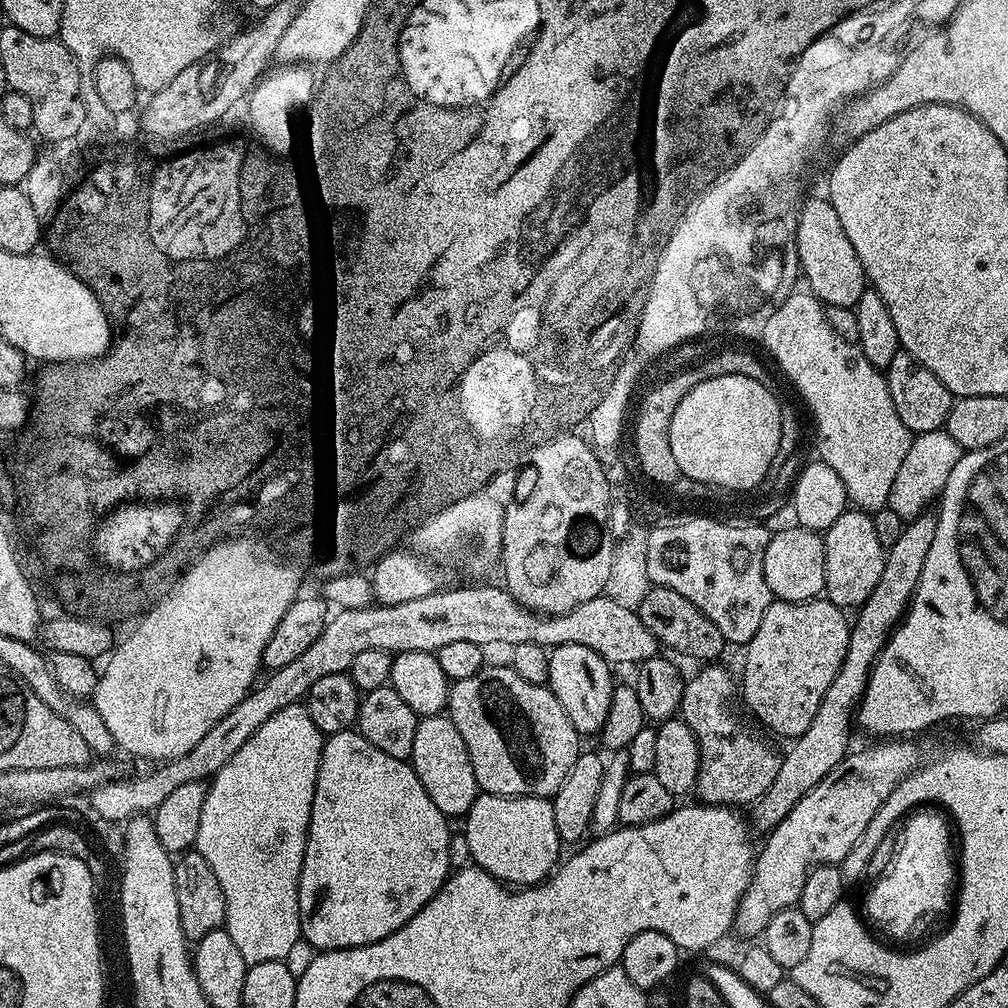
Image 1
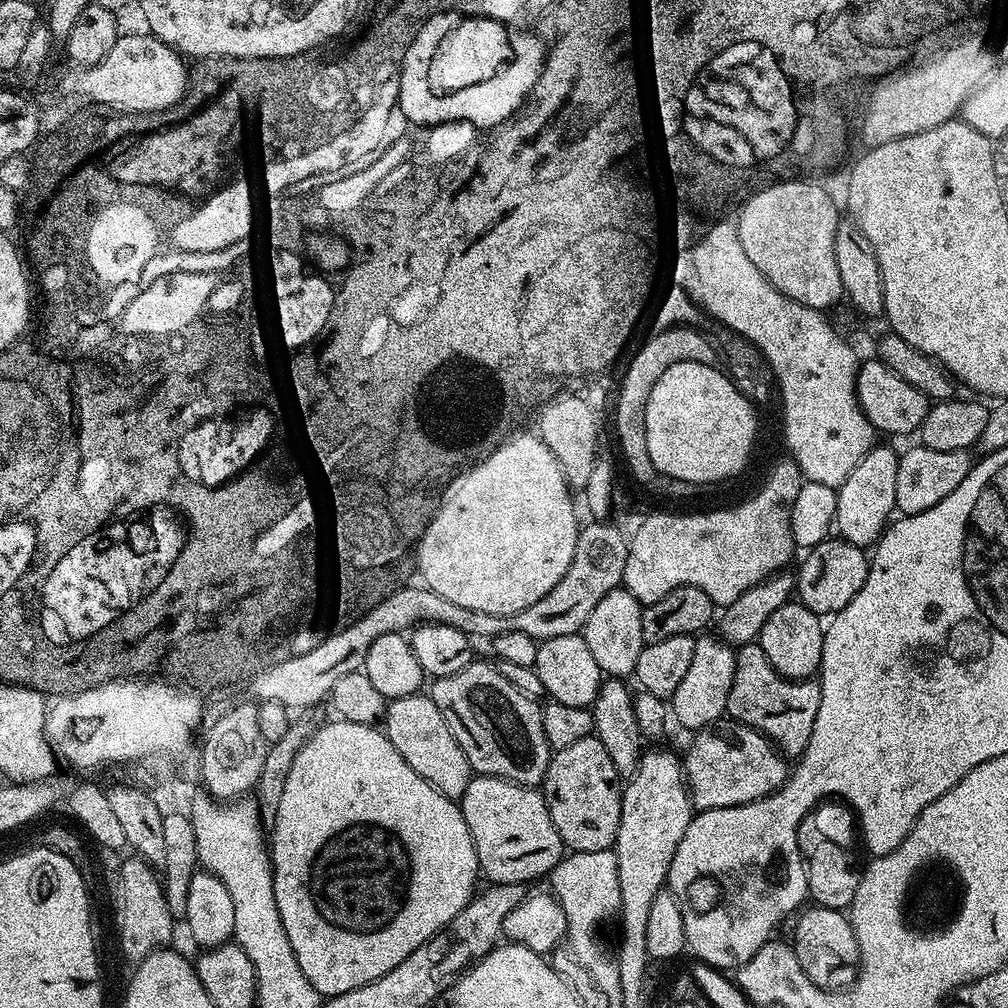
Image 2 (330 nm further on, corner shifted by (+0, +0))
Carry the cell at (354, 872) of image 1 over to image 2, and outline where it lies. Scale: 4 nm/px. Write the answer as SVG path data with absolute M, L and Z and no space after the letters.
M339 718L333 721L333 724L321 723L302 750L298 750L298 758L294 758L294 764L286 774L286 786L282 789L278 814L270 824L274 902L278 902L282 927L286 929L286 938L290 938L290 950L294 950L298 966L302 966L302 974L306 974L310 986L314 986L314 990L318 990L324 998L346 994L346 990L358 990L358 986L366 986L366 982L374 982L382 978L382 974L390 974L398 962L410 958L418 946L422 946L431 936L437 936L472 901L477 891L476 876L481 875L478 854L470 838L470 826L466 826L466 818L459 803L446 798L446 794L430 786L422 774L414 771L410 762L406 762L406 758L394 750L387 735L379 727L346 722Z

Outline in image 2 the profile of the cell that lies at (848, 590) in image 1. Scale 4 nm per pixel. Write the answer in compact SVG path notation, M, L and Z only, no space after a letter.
M877 446L870 449L866 458L854 466L854 470L850 470L850 478L846 478L846 482L842 482L842 486L836 489L834 528L839 539L865 550L871 549L879 540L896 512L894 485L898 483L899 461L897 449Z

